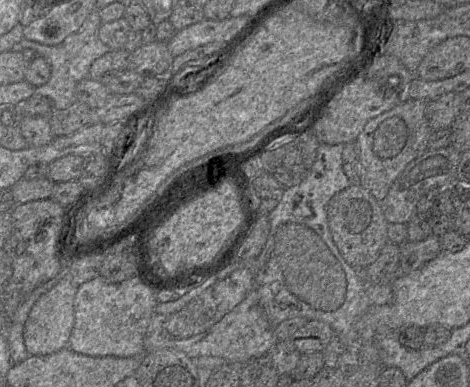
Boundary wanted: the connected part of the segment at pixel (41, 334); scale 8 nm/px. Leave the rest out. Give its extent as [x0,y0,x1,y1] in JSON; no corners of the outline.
[23,268,79,356]

